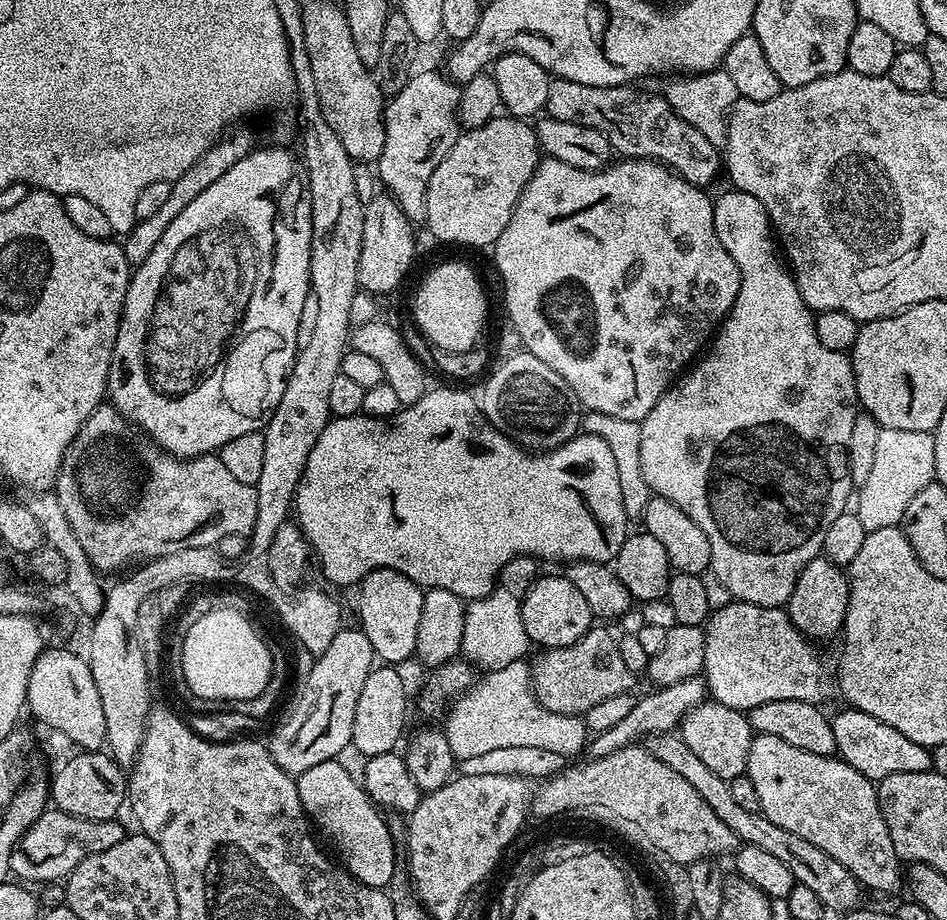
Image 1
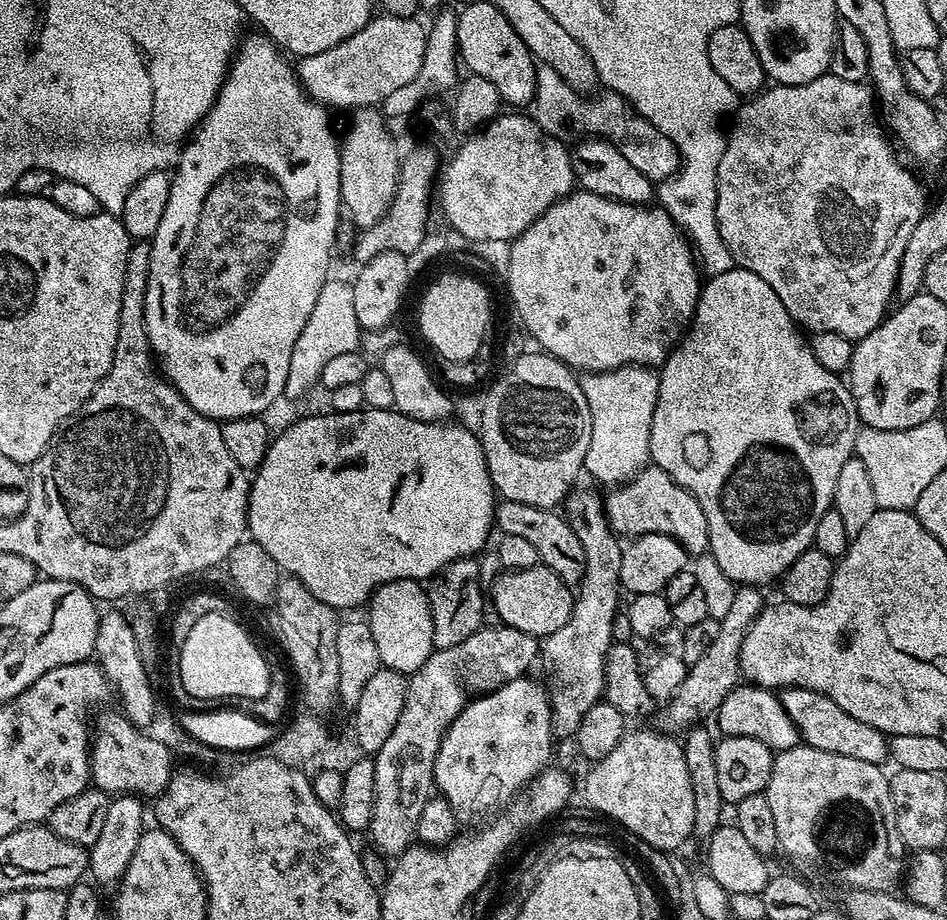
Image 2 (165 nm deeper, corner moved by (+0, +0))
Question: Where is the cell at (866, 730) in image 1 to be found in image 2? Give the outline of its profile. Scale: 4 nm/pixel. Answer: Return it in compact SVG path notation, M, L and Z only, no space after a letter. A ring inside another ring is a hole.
M786 688L779 693L779 697L782 706L786 706L790 718L798 726L801 741L810 747L826 750L830 754L842 754L842 758L858 758L858 762L871 764L883 765L889 759L889 737L874 730L874 726L866 726L866 722L858 722L858 718L846 714L846 710L842 710L838 702L830 702L826 694L805 688Z

